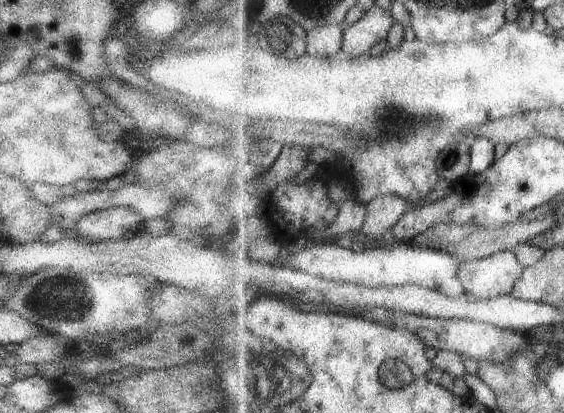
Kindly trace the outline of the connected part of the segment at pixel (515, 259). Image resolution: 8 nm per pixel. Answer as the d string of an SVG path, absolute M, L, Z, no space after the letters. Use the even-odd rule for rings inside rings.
M514 249L493 257L476 258L463 263L461 281L467 292L477 297L494 298L514 292L527 271Z

